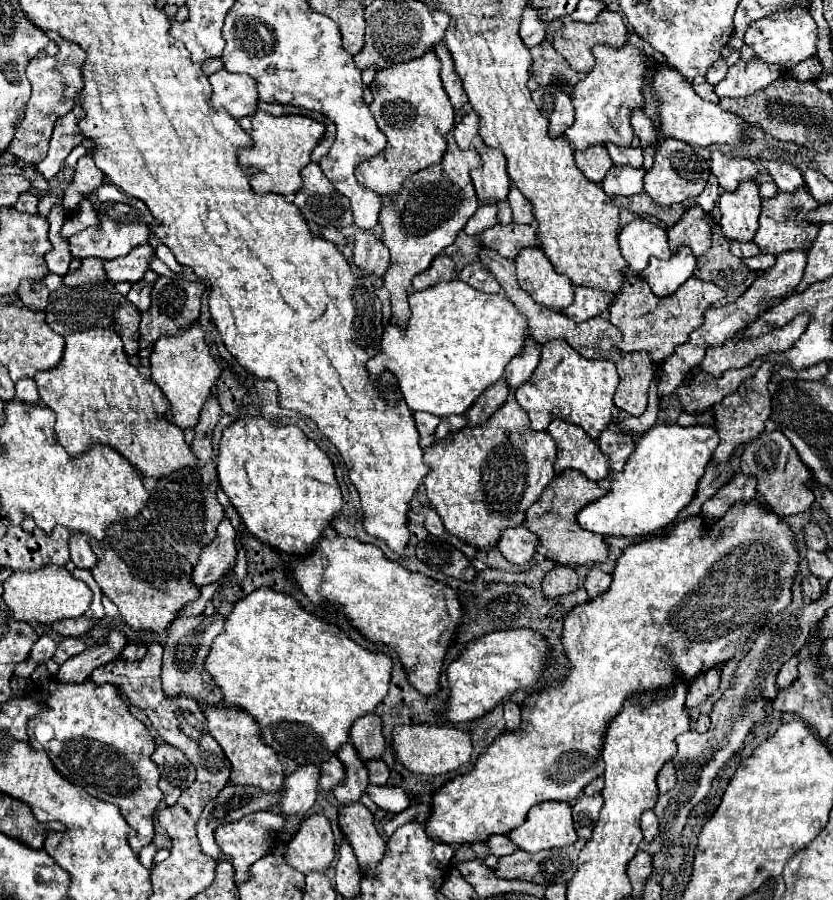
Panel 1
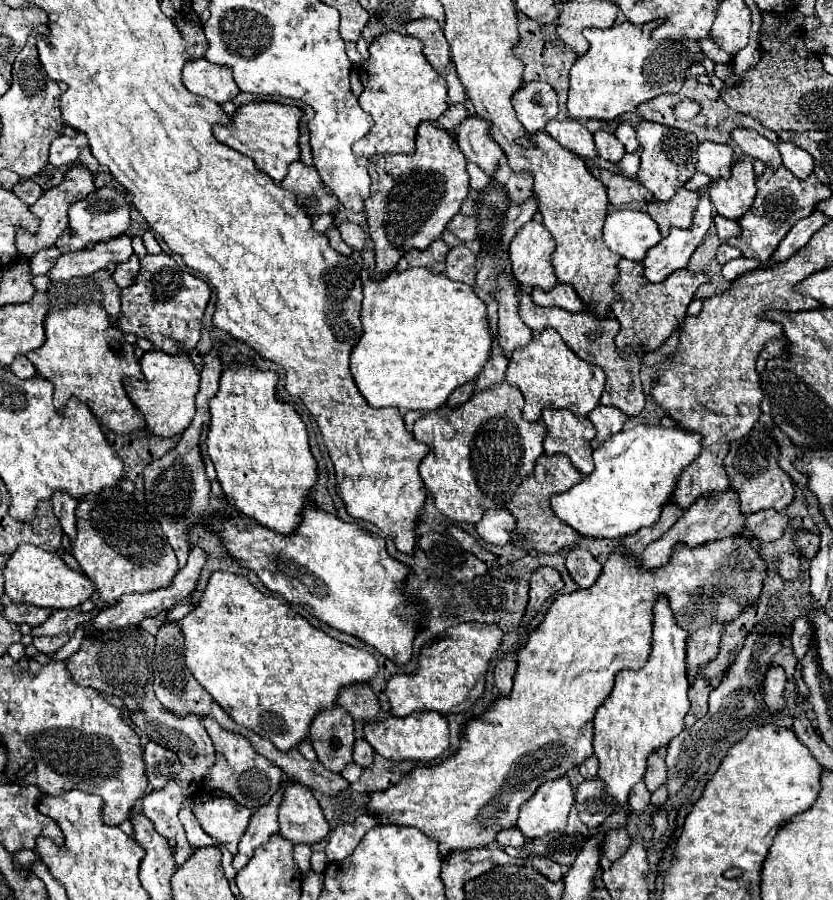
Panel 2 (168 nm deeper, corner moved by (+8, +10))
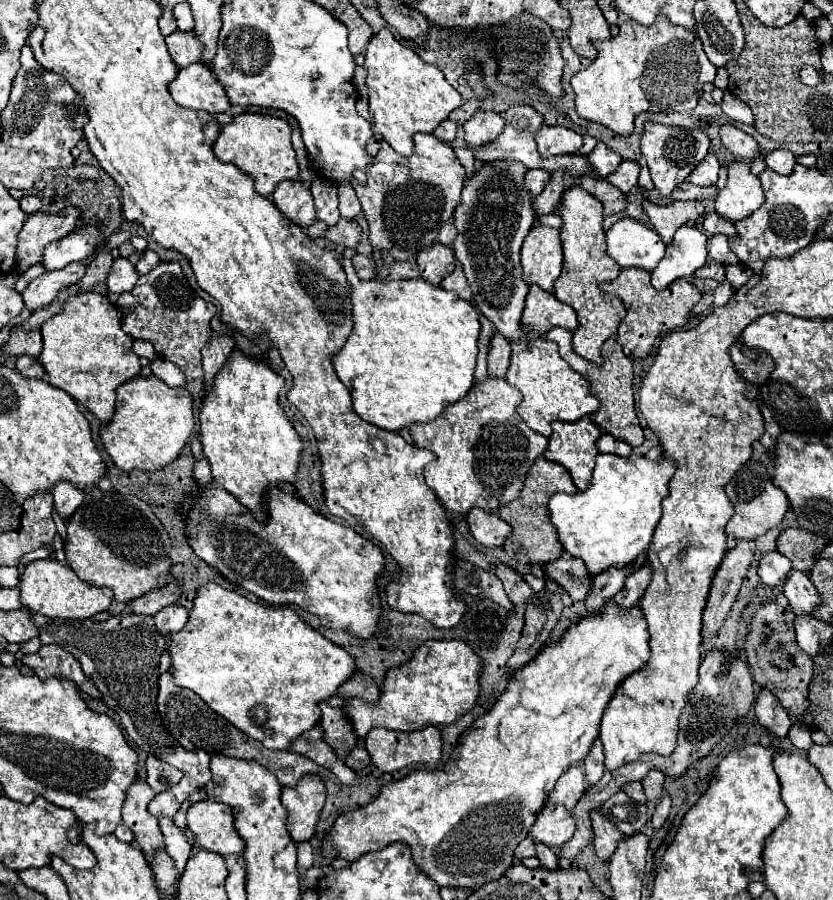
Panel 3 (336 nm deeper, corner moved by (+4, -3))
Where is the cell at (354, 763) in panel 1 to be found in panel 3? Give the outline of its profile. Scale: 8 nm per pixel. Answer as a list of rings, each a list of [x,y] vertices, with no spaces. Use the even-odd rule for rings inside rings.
[[[335,695],[329,697],[327,701],[319,703],[321,709],[321,725],[325,729],[325,737],[323,741],[327,741],[327,745],[337,753],[339,759],[345,759],[345,755],[357,745],[357,737],[353,733],[351,723],[345,717],[343,707],[343,697]]]

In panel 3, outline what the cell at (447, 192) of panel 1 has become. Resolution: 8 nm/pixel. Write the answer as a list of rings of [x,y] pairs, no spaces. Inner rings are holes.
[[[417,133],[413,137],[413,143],[415,143],[413,153],[409,157],[403,157],[403,155],[395,153],[387,145],[387,141],[381,141],[379,153],[373,157],[371,165],[367,167],[367,183],[363,185],[359,181],[351,181],[359,201],[363,205],[365,219],[369,223],[371,247],[391,253],[397,261],[407,261],[409,257],[417,255],[421,249],[435,243],[441,225],[451,221],[453,211],[461,201],[461,189],[463,189],[463,181],[465,181],[465,169],[457,161],[451,145],[439,141],[435,135],[423,135],[423,133]]]

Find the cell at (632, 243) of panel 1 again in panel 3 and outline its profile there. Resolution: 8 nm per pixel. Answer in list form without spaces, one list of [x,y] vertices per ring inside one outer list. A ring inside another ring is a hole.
[[[627,217],[607,231],[607,253],[621,267],[653,271],[663,259],[665,243],[655,229]]]

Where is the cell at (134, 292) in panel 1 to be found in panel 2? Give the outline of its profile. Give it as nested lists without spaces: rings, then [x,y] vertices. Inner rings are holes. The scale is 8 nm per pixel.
[[[133,254],[125,264],[119,264],[119,266],[117,266],[117,270],[115,270],[115,274],[113,274],[113,280],[117,282],[119,288],[129,288],[129,286],[133,286],[139,268],[141,268],[139,258]]]

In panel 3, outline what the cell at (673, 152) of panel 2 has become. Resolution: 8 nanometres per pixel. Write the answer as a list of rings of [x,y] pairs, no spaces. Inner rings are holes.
[[[647,121],[643,135],[641,135],[641,155],[651,171],[655,189],[659,189],[665,197],[681,185],[687,175],[699,165],[705,155],[709,153],[709,137],[703,129],[683,129],[683,127],[671,127]]]

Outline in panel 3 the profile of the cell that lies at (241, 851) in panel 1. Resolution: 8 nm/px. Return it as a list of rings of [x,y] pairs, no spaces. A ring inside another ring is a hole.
[[[197,801],[187,809],[187,827],[201,849],[219,855],[239,855],[245,849],[233,827],[233,811],[217,801]]]

